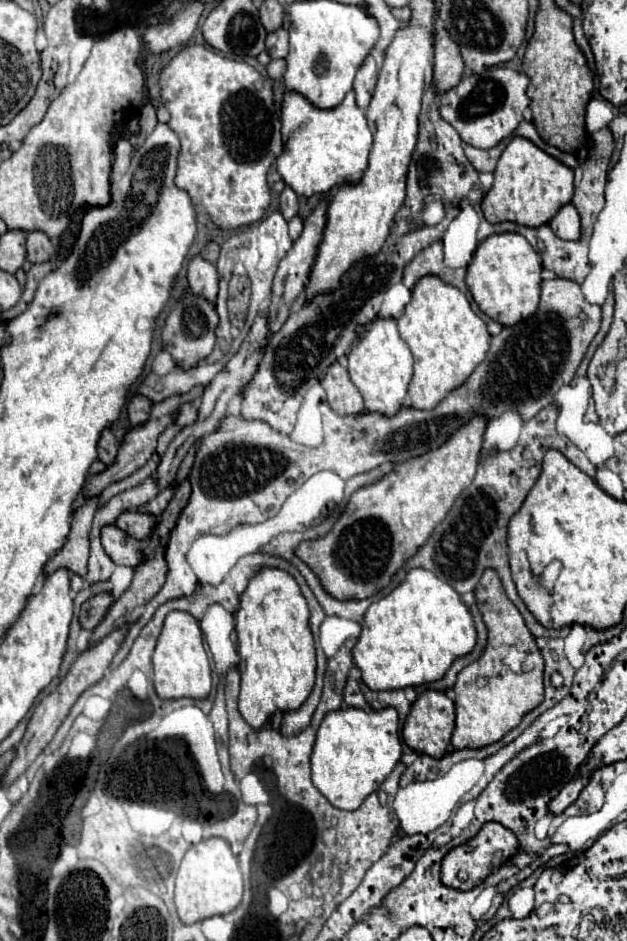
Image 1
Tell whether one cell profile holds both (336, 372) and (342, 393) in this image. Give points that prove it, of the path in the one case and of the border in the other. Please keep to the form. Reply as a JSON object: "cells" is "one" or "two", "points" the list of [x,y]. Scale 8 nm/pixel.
{"cells":"one","points":[[345,383]]}

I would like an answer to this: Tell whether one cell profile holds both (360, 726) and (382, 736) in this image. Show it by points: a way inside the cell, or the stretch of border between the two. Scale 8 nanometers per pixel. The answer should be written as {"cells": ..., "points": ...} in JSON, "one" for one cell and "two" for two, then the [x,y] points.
{"cells":"one","points":[[368,738]]}

